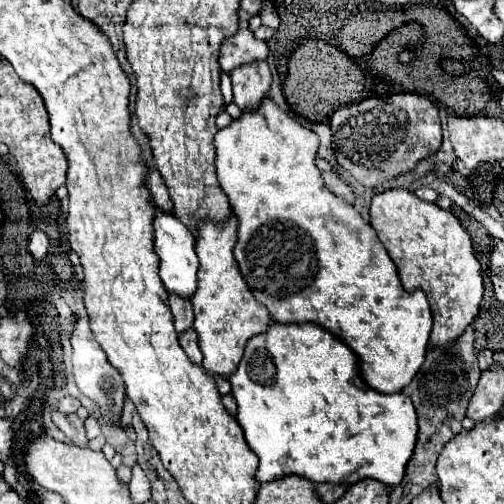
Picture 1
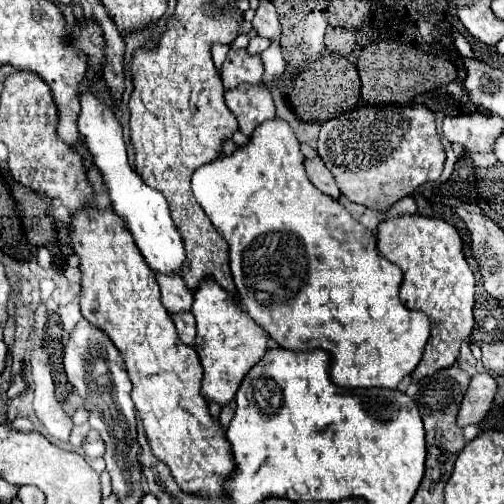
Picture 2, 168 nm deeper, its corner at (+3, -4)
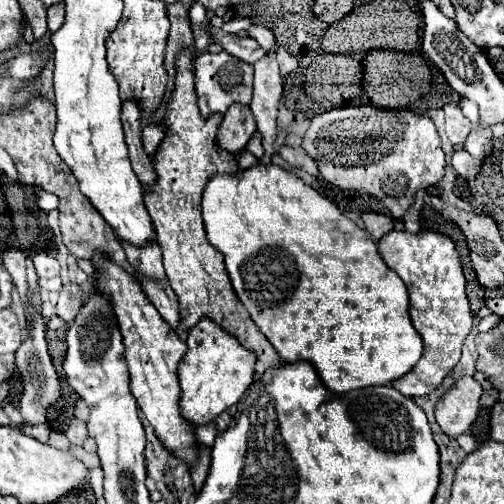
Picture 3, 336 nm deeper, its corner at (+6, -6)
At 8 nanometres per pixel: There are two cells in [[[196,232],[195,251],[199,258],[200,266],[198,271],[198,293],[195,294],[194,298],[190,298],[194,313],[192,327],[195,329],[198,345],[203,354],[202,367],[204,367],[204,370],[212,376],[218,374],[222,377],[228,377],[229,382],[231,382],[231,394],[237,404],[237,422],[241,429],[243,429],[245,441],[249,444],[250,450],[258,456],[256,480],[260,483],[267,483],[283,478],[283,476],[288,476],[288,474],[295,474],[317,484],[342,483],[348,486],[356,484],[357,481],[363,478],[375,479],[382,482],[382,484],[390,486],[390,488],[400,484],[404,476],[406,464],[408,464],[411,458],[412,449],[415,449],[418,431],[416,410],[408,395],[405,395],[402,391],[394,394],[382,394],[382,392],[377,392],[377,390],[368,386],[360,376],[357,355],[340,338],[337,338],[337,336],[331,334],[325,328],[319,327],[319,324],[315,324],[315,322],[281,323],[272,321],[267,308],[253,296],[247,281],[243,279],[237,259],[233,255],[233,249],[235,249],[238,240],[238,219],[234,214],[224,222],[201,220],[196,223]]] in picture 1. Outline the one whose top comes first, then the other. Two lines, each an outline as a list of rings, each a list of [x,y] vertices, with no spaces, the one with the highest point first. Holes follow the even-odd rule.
[[[231,215],[224,222],[201,220],[196,223],[195,251],[199,258],[198,293],[190,298],[198,345],[203,354],[203,365],[209,375],[229,377],[239,365],[248,338],[267,329],[272,317],[253,292],[237,264],[233,249],[237,245],[238,219]]]
[[[272,321],[266,330],[248,338],[239,365],[229,375],[228,380],[231,382],[231,394],[237,404],[237,422],[243,429],[245,441],[249,444],[250,450],[258,456],[257,481],[267,483],[283,478],[283,476],[288,476],[288,474],[295,474],[317,484],[342,483],[348,486],[356,484],[357,481],[363,478],[375,479],[382,482],[382,484],[390,486],[390,488],[400,484],[406,464],[411,458],[412,449],[415,449],[418,431],[416,410],[413,407],[413,403],[411,403],[411,399],[404,392],[382,394],[382,392],[377,392],[377,390],[368,386],[360,376],[358,361],[357,355],[353,353],[353,350],[347,344],[344,344],[340,338],[328,332],[325,328],[319,327],[319,324],[315,324],[315,322],[281,323]]]

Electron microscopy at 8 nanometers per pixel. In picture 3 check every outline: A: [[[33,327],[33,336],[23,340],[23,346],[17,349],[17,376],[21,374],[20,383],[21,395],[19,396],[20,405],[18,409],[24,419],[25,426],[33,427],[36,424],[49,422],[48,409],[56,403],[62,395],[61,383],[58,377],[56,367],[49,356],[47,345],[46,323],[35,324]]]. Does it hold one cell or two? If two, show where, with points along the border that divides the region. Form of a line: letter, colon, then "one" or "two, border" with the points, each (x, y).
A: one

